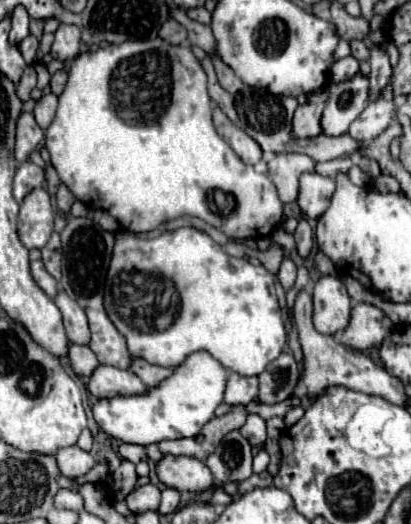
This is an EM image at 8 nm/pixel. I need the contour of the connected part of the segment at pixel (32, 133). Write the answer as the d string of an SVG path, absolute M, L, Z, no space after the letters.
M22 112L16 126L16 160L24 162L28 156L38 150L44 140L44 130L36 124L34 114Z

